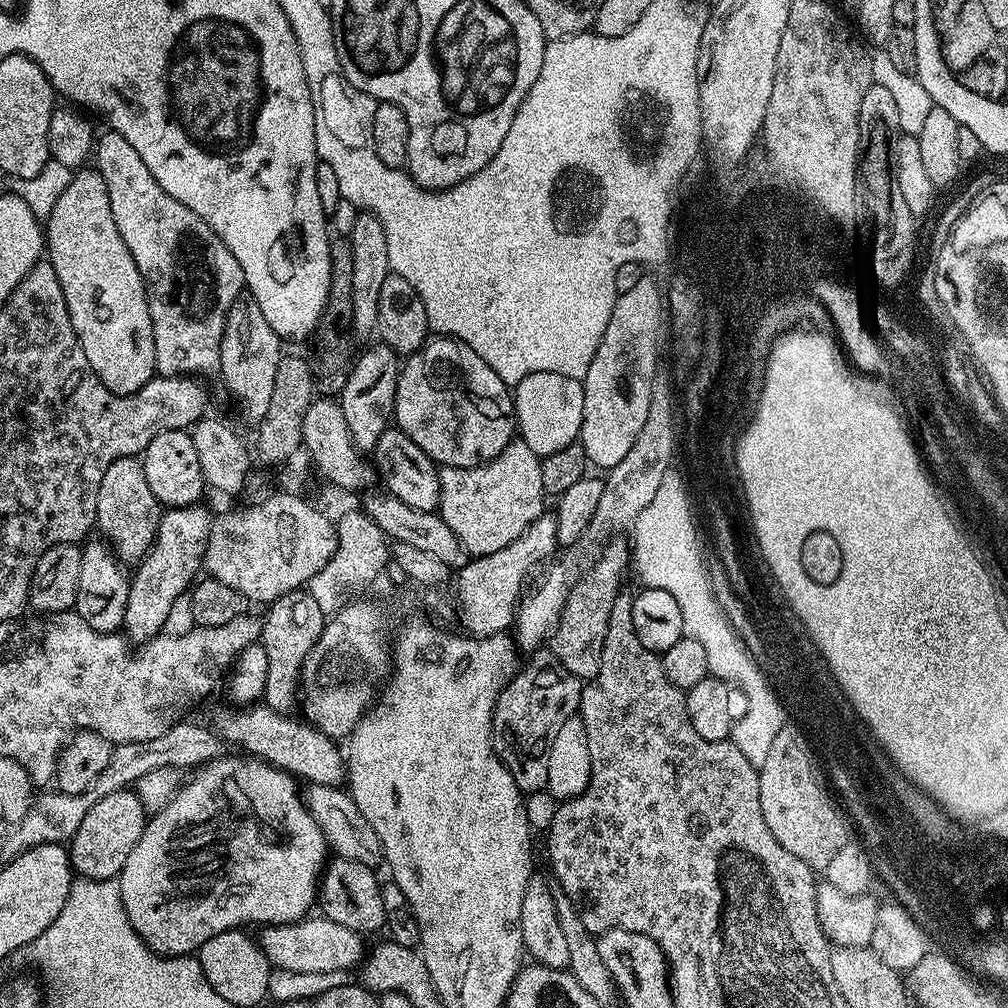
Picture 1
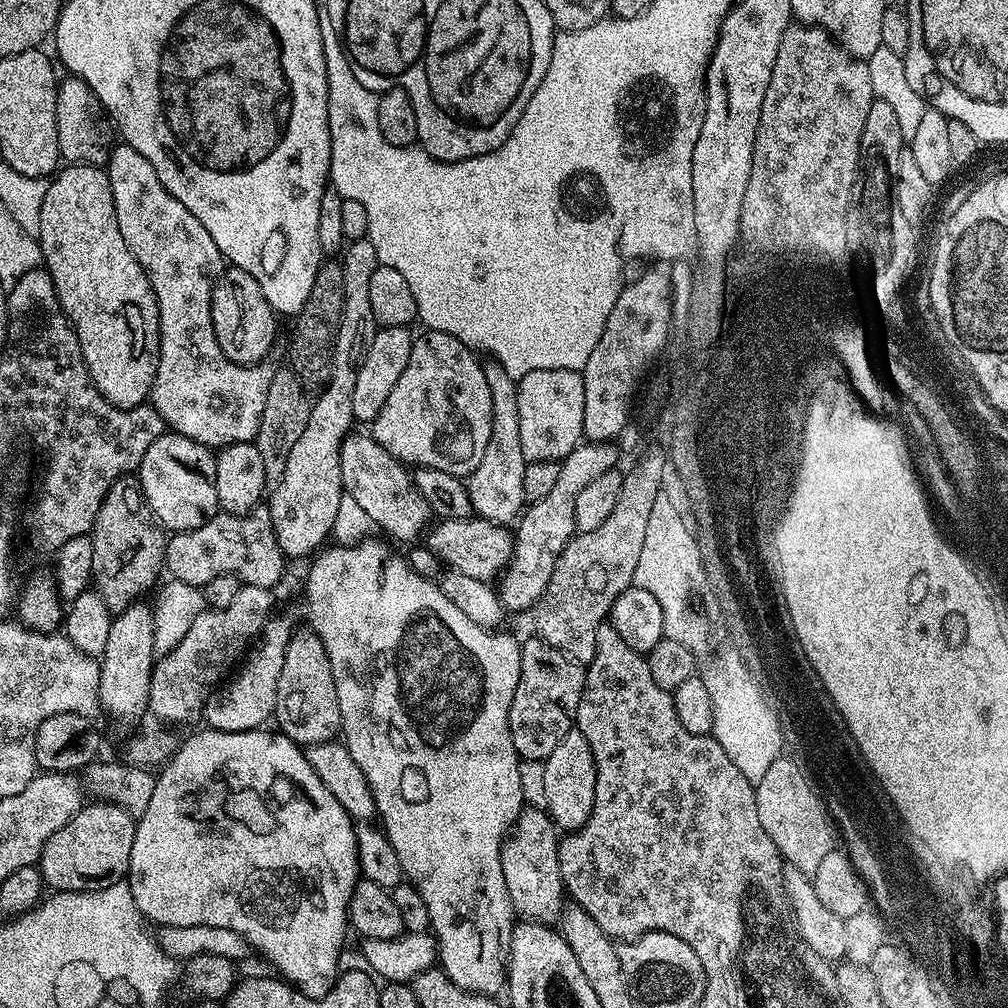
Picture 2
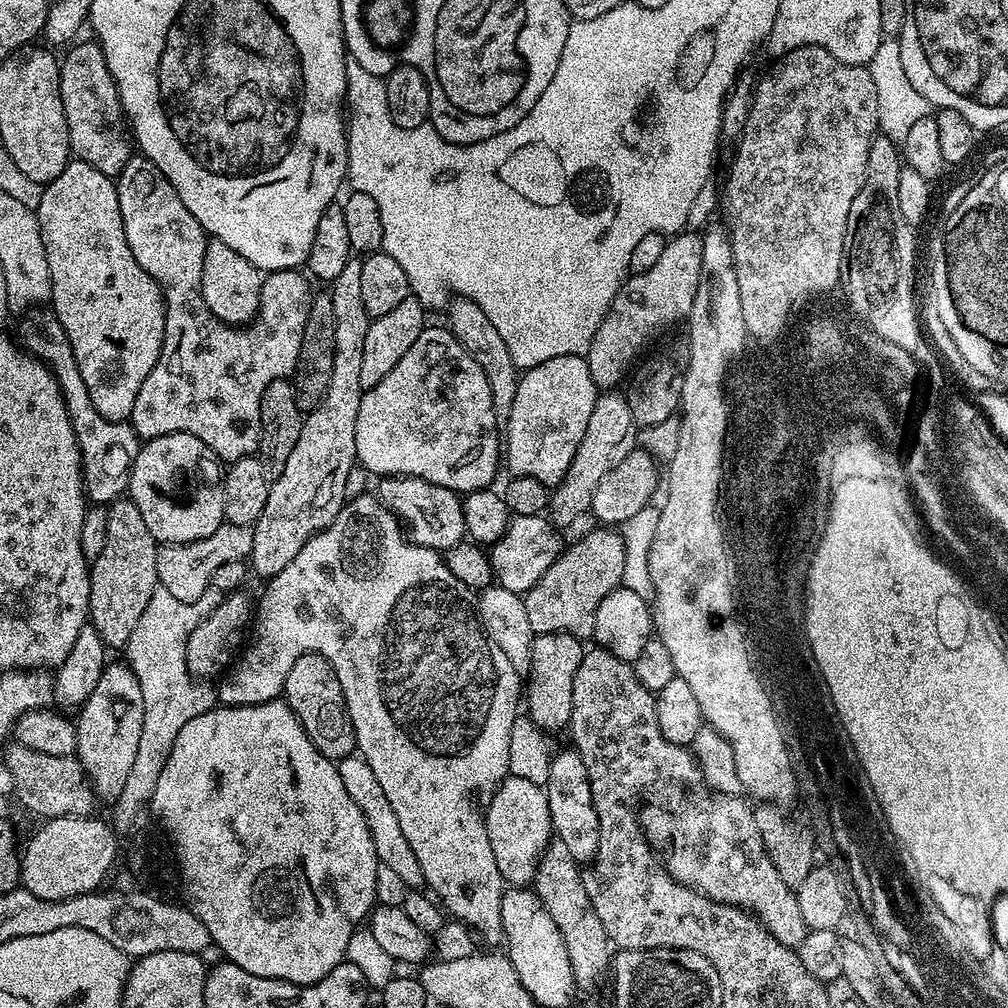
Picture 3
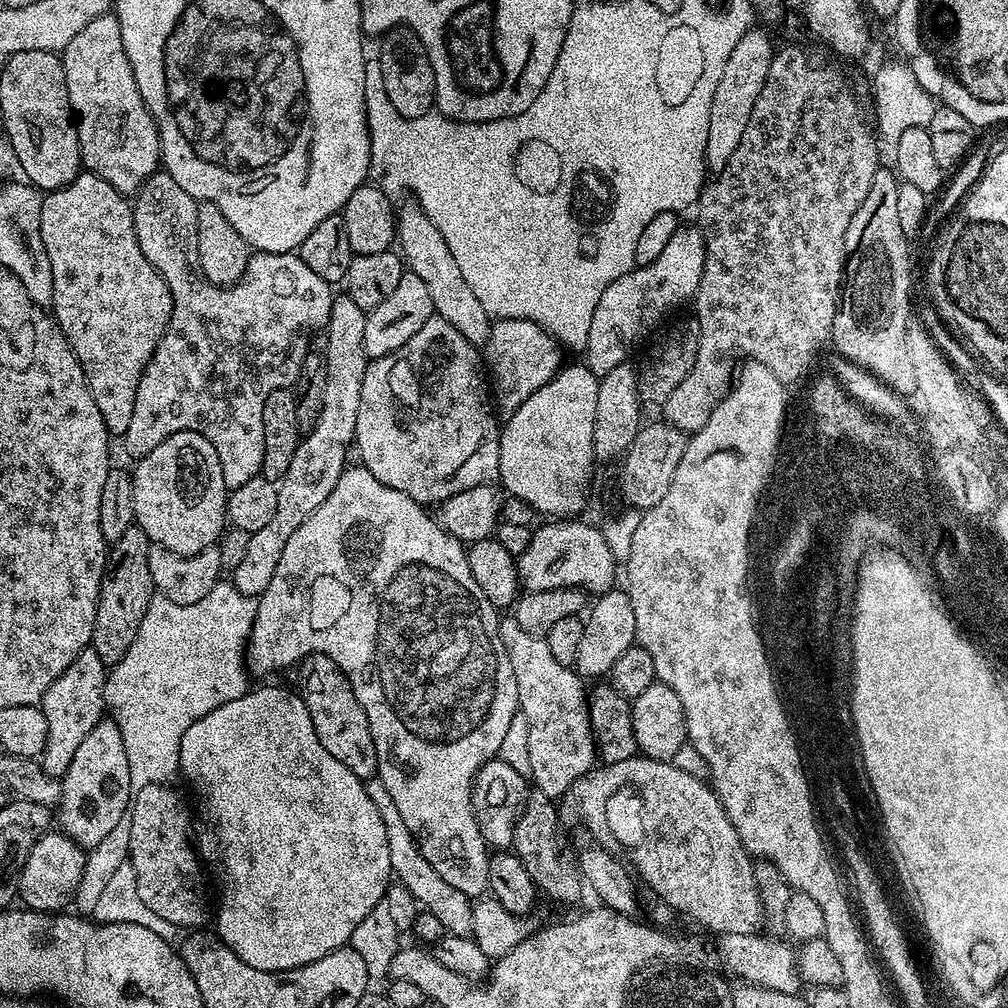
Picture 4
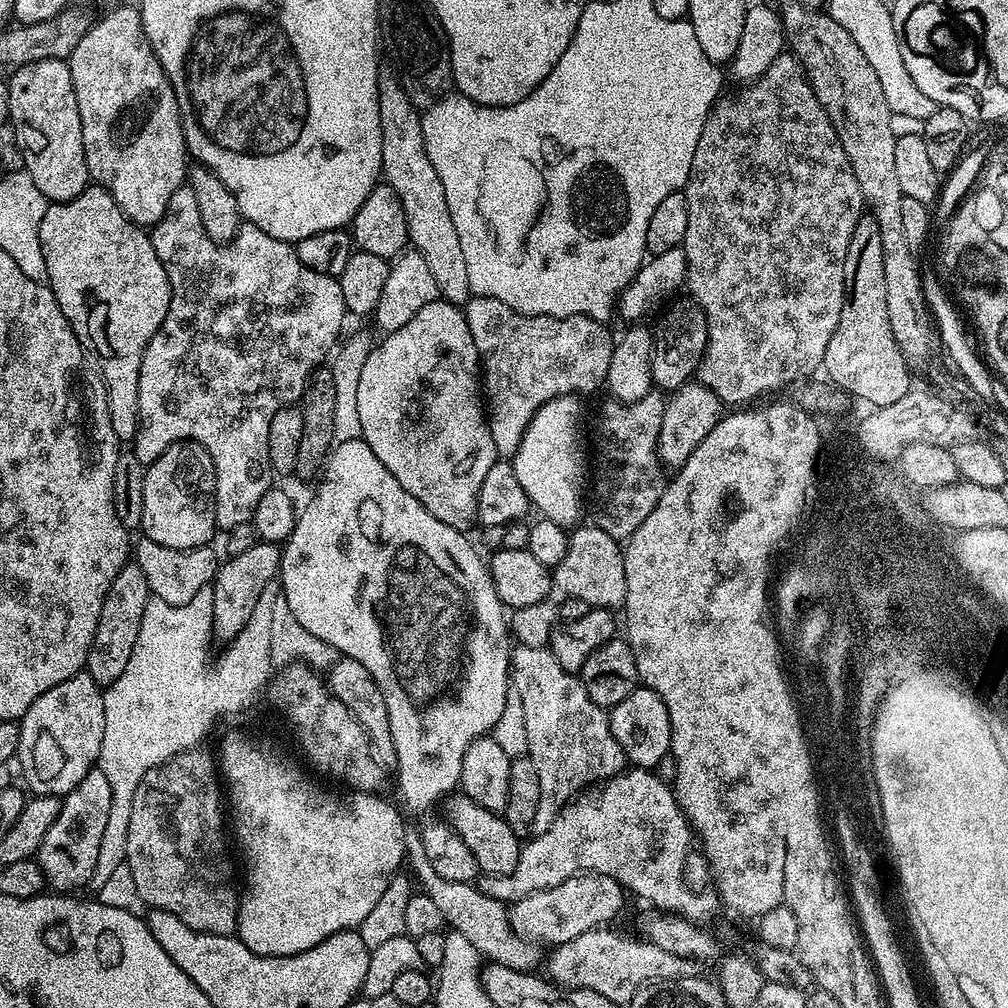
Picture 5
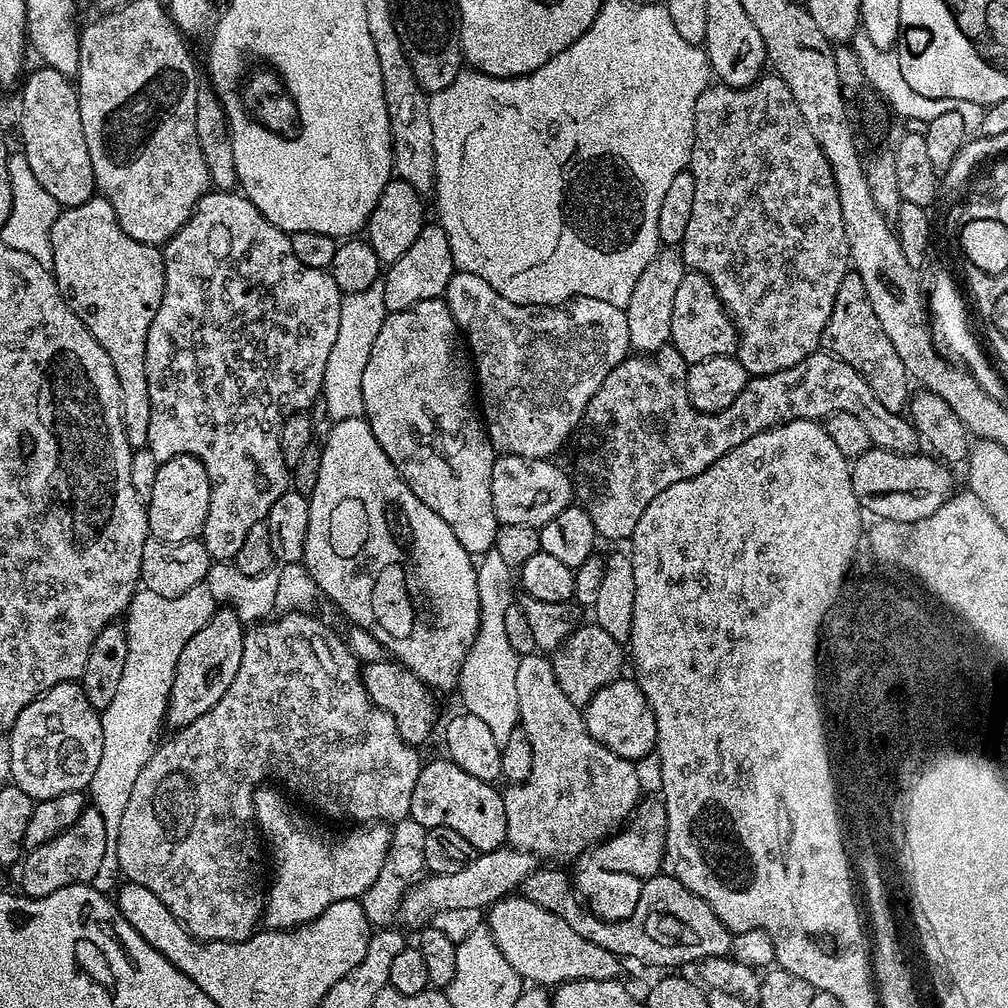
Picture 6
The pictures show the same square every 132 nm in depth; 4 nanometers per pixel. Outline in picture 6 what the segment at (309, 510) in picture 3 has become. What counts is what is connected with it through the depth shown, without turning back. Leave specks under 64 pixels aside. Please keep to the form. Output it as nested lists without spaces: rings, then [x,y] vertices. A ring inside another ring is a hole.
[[[217,607],[215,614],[182,646],[182,654],[178,658],[178,666],[174,670],[174,682],[170,686],[168,714],[166,724],[169,729],[179,730],[190,726],[206,710],[218,706],[218,698],[230,690],[230,682],[234,682],[234,674],[238,674],[238,666],[242,662],[242,646],[246,624],[240,620],[232,607]]]

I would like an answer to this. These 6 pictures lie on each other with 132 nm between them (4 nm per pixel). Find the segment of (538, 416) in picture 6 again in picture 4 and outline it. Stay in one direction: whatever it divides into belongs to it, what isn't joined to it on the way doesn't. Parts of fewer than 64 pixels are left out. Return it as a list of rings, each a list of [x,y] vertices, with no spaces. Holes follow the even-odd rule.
[[[496,320],[492,325],[488,341],[482,346],[482,360],[486,365],[487,375],[490,377],[490,392],[494,397],[494,408],[501,417],[507,418],[534,394],[534,390],[542,390],[546,382],[550,382],[559,373],[562,367],[560,361],[562,345],[555,336],[552,336],[542,326],[529,320]]]

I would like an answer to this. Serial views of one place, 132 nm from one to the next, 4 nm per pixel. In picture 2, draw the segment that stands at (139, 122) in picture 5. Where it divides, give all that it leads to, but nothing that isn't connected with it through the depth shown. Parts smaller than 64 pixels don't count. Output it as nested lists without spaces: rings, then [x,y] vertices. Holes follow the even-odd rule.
[[[78,76],[61,79],[56,89],[56,121],[58,122],[58,150],[61,161],[68,164],[107,165],[114,143],[114,125],[98,102],[94,90]]]

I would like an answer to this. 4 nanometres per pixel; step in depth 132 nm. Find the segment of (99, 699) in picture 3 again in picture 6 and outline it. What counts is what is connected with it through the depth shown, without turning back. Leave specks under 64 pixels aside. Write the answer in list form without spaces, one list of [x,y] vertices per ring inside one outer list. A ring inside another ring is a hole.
[[[85,807],[84,813],[80,815],[78,822],[74,822],[74,826],[70,826],[70,830],[50,838],[50,842],[31,849],[23,857],[19,865],[19,891],[26,896],[45,896],[54,894],[54,890],[62,890],[62,886],[91,884],[105,854],[106,822],[102,822],[102,814],[98,814],[96,808]]]

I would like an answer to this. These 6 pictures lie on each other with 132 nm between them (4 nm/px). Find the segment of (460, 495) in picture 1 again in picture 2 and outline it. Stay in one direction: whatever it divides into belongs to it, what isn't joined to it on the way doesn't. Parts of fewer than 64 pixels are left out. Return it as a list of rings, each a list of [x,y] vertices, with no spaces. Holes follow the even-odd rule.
[[[495,362],[485,363],[483,370],[486,386],[490,386],[492,433],[490,442],[486,442],[486,454],[482,454],[482,462],[478,462],[478,466],[466,477],[466,485],[472,511],[479,519],[508,526],[521,515],[526,504],[522,494],[522,478],[526,474],[528,460],[522,454],[522,430],[518,430],[517,381],[510,379],[506,370]]]

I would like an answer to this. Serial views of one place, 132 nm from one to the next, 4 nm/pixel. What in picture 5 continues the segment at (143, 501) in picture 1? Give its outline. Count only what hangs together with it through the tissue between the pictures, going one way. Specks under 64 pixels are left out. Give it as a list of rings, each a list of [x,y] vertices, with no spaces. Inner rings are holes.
[[[135,562],[124,564],[122,570],[118,570],[118,578],[110,582],[110,590],[106,590],[102,614],[98,614],[98,626],[94,630],[94,638],[88,651],[86,670],[101,690],[107,690],[111,684],[118,682],[122,670],[126,670],[126,665],[130,662],[130,653],[134,651],[134,642],[138,638],[138,630],[142,626],[142,614],[146,614],[149,599],[150,593],[142,570]]]

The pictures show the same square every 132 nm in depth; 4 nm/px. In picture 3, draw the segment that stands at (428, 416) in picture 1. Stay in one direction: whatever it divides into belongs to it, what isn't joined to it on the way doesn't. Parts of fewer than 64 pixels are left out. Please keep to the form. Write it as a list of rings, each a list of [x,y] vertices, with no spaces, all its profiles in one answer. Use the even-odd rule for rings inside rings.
[[[428,326],[422,334],[418,334],[418,342],[414,342],[414,346],[406,350],[402,362],[398,362],[398,366],[394,366],[394,370],[390,370],[390,374],[386,374],[386,378],[378,382],[378,386],[367,389],[361,395],[358,406],[358,426],[356,427],[356,459],[359,467],[362,466],[366,471],[373,472],[376,478],[413,476],[422,478],[426,482],[434,482],[434,486],[446,486],[451,492],[457,494],[477,492],[478,489],[487,488],[493,483],[491,480],[496,476],[496,463],[501,463],[502,460],[502,436],[501,433],[500,436],[496,433],[496,427],[498,427],[498,421],[494,402],[490,398],[490,382],[486,382],[486,374],[482,374],[482,366],[478,366],[478,362],[474,362],[474,358],[466,354],[466,350],[452,337],[447,327]]]

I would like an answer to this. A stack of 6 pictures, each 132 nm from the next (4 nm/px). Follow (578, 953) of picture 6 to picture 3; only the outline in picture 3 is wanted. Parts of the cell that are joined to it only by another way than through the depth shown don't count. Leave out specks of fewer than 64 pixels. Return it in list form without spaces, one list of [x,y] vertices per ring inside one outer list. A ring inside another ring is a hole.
[[[353,754],[339,761],[338,767],[342,774],[342,786],[346,786],[350,798],[354,798],[358,810],[362,810],[366,824],[370,826],[370,836],[374,838],[374,850],[381,865],[397,873],[408,890],[423,889],[425,882],[422,866],[418,866],[418,858],[414,858],[414,849],[410,847],[410,842],[406,842],[406,834],[402,834],[402,825],[398,822],[398,818],[394,818],[394,809],[390,807],[390,802],[386,802],[386,794],[382,791],[382,786],[378,786],[374,770],[370,770],[364,757],[359,754]]]

